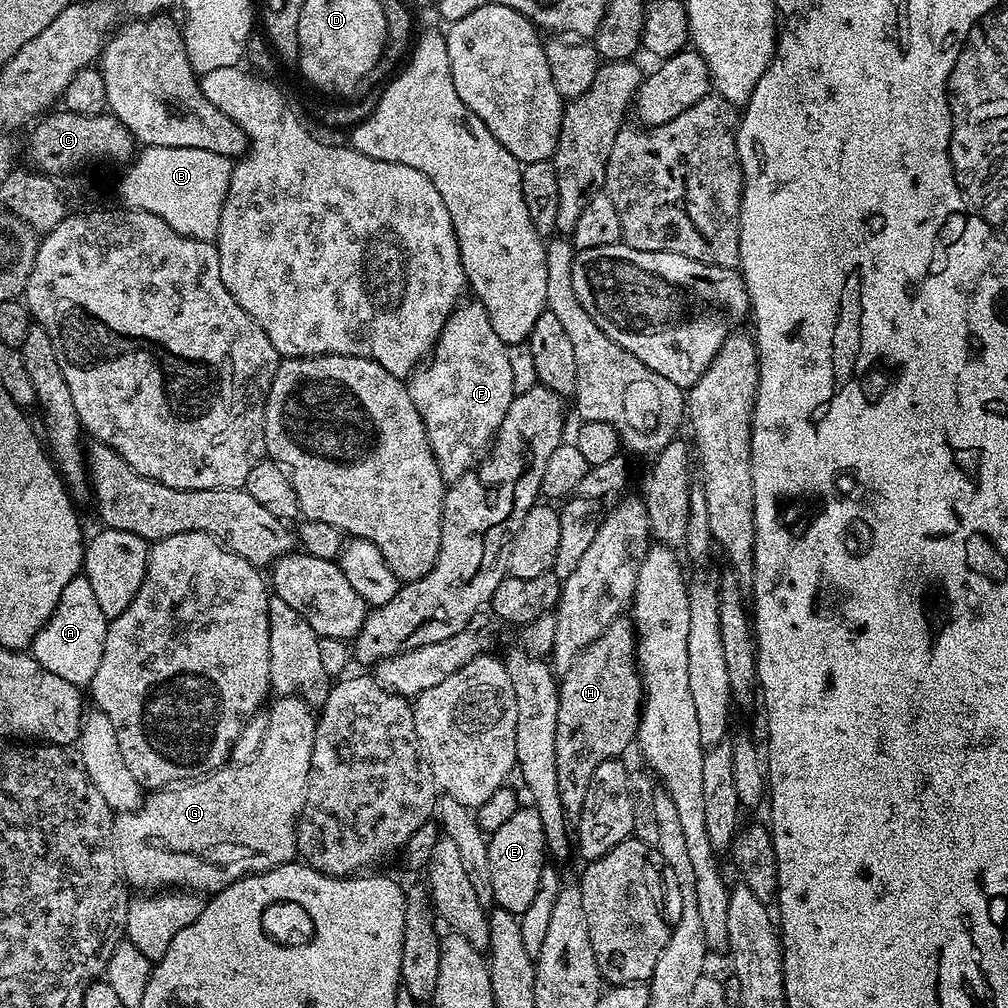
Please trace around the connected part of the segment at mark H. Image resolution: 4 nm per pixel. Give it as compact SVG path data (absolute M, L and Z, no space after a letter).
M619 616L607 627L605 631L590 644L571 664L570 670L561 675L560 681L560 701L558 702L558 730L556 731L556 745L554 746L554 762L558 762L558 794L562 794L562 806L564 813L570 818L579 817L582 810L582 802L586 802L586 790L590 790L590 778L594 778L594 770L602 766L602 762L615 760L623 757L624 751L628 747L633 747L636 739L636 732L640 728L640 709L644 702L644 686L641 682L640 671L636 666L636 636L635 625L626 616Z

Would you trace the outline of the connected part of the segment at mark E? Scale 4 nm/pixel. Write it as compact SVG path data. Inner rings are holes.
M521 806L517 812L510 814L510 819L488 836L488 853L495 907L517 914L524 912L526 906L534 902L534 894L538 894L540 875L546 867L542 818L538 818L535 807Z

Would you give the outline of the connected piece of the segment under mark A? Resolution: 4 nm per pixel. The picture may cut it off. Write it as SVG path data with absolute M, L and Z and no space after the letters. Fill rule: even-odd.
M83 574L73 575L57 595L58 602L32 640L30 652L44 669L82 688L91 683L102 660L109 619L102 612L89 580Z

